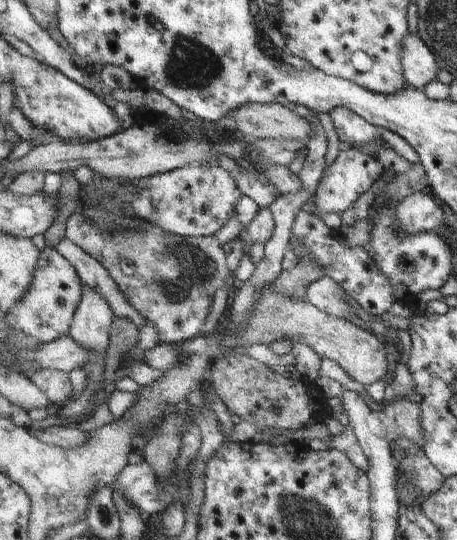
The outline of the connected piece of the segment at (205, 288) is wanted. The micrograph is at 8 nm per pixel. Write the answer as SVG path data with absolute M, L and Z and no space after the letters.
M76 211L67 219L64 236L105 266L125 298L153 324L160 343L181 345L203 335L201 330L215 294L227 288L232 295L238 284L229 271L221 242L213 236L182 237L161 227L150 229L139 218L127 220L127 226L120 234L115 231L105 236Z

